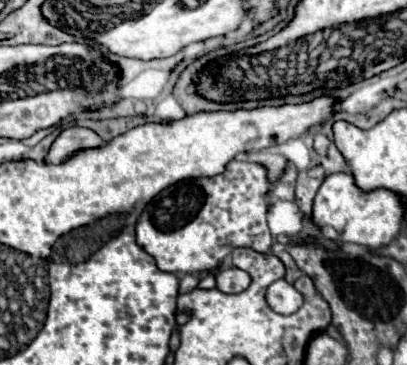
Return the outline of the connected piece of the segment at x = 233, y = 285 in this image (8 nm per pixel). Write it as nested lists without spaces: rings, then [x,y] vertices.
[[[236,267],[222,269],[216,275],[216,289],[222,293],[242,293],[250,285],[250,275]]]

